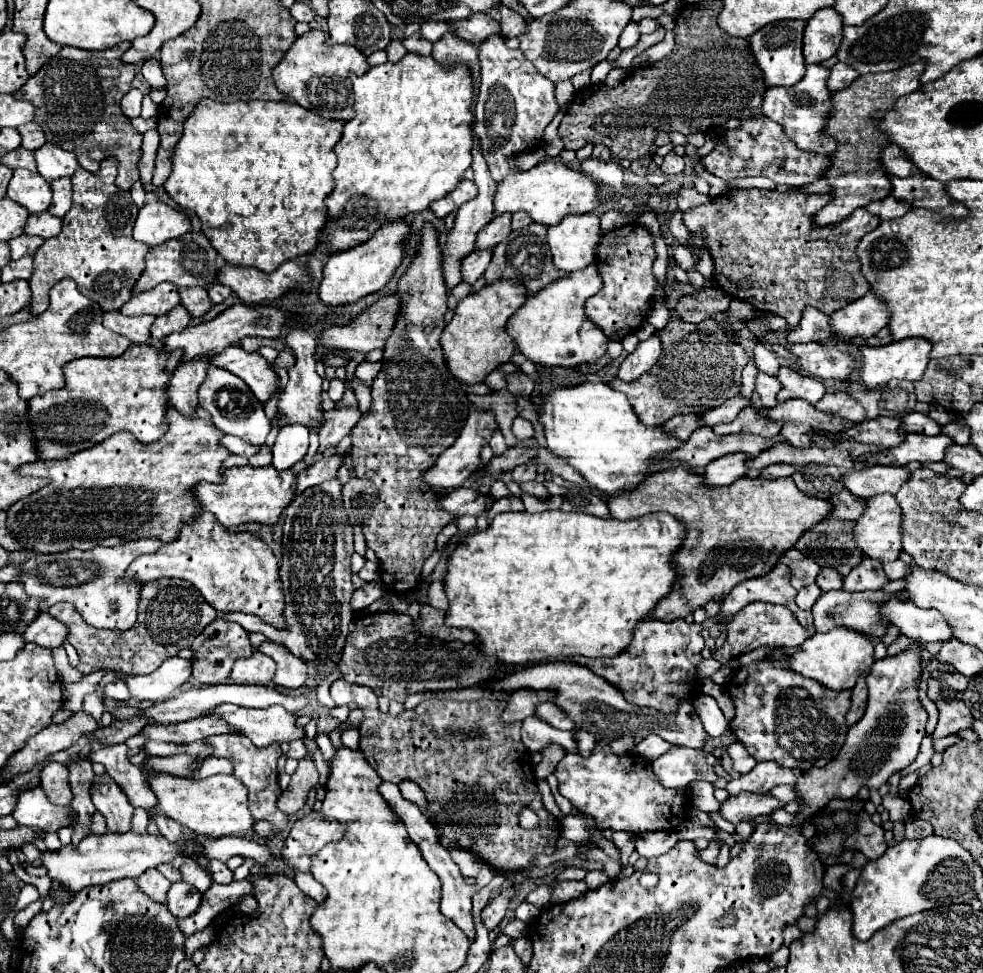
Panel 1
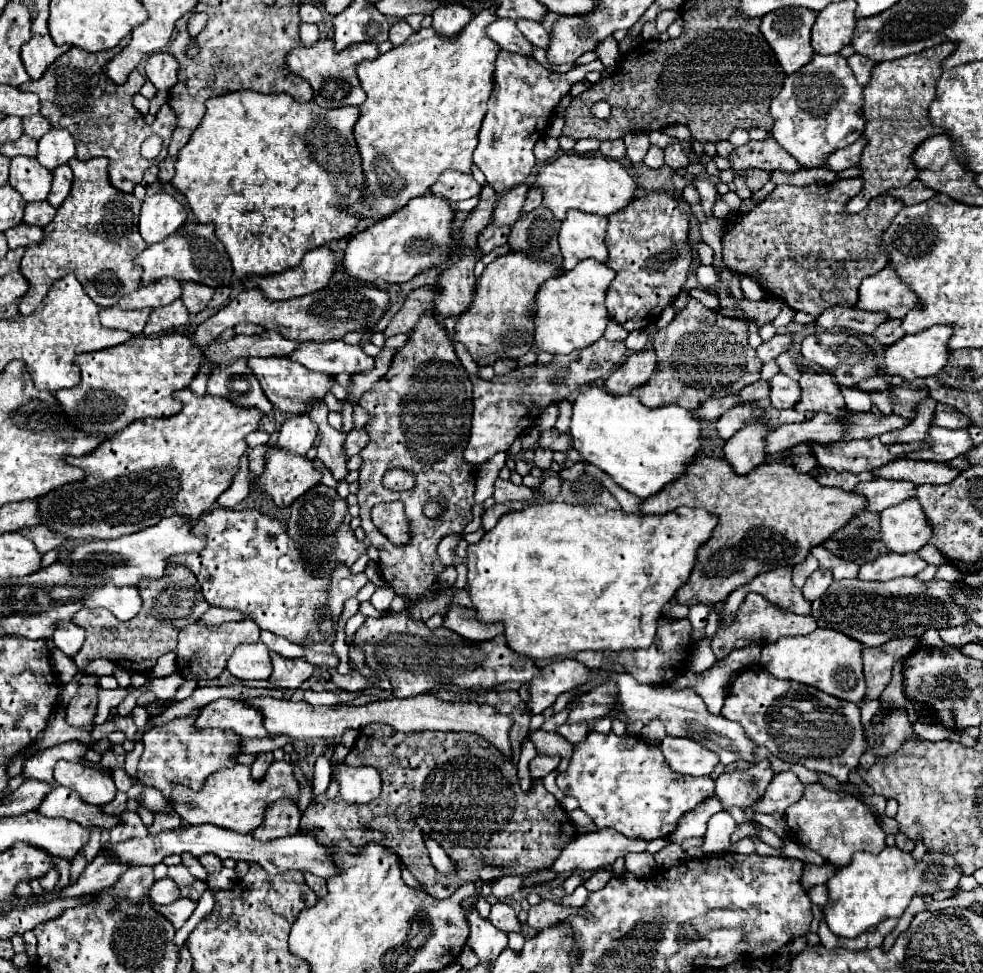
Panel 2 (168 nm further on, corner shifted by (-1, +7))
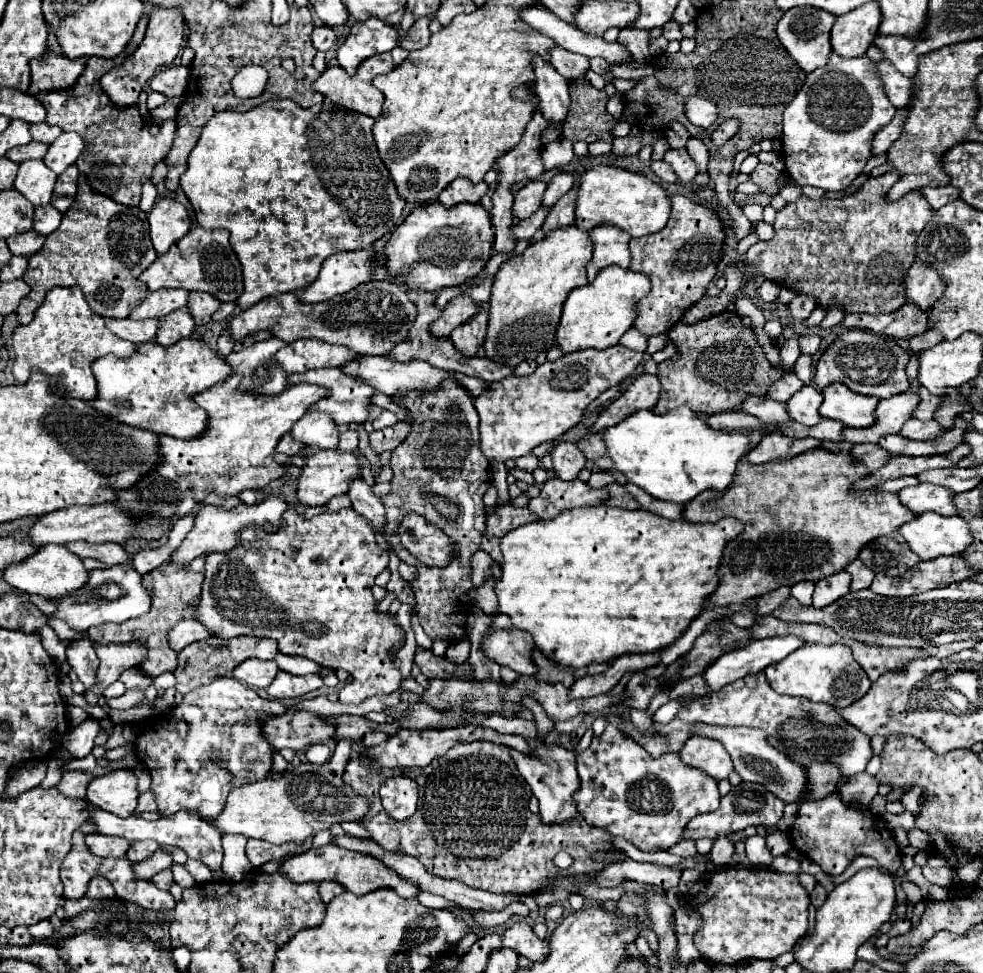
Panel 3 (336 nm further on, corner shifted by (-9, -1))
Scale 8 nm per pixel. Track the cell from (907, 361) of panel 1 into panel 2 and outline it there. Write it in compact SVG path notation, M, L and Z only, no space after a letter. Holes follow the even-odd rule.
M934 325L922 333L916 335L906 335L902 341L894 343L892 347L886 347L884 353L884 361L886 361L886 375L900 375L906 381L914 381L914 379L926 379L932 375L938 375L946 363L948 363L948 355L950 355L950 341L952 335L952 327L950 325Z

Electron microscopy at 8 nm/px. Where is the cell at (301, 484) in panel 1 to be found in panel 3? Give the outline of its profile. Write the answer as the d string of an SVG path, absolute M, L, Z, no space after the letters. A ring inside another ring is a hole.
M398 421L392 427L386 427L382 431L372 431L370 433L370 447L376 453L384 453L384 451L392 451L398 443L402 443L402 439L406 439L406 435L410 433L410 423L406 421Z

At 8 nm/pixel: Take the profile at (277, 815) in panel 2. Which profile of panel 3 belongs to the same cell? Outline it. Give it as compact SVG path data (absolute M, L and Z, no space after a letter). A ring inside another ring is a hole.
M248 839L248 845L246 845L246 855L248 855L248 859L254 867L264 865L266 861L286 859L288 855L292 855L296 851L298 851L298 845L292 843L292 841L274 845L274 843L268 843L268 841L262 841L262 839Z

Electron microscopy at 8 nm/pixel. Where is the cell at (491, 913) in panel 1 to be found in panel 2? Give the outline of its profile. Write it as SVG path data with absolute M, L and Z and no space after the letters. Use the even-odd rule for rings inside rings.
M504 903L492 905L490 923L492 923L494 927L502 929L504 933L510 933L510 931L522 933L522 931L524 931L524 927L522 927L522 923L518 921L518 915L514 913L514 909L512 909L510 905L504 905Z

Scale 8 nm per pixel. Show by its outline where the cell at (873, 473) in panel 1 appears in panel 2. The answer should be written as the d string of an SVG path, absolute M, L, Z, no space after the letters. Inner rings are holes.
M896 459L880 469L874 471L882 479L904 479L912 483L930 483L930 485L944 485L956 479L960 469L944 465L944 463L932 463L932 461L916 461L916 459Z

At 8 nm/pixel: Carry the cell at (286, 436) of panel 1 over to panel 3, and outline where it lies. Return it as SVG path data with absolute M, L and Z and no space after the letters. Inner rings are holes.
M306 413L290 433L294 441L318 449L334 449L340 435L334 421L322 413Z

